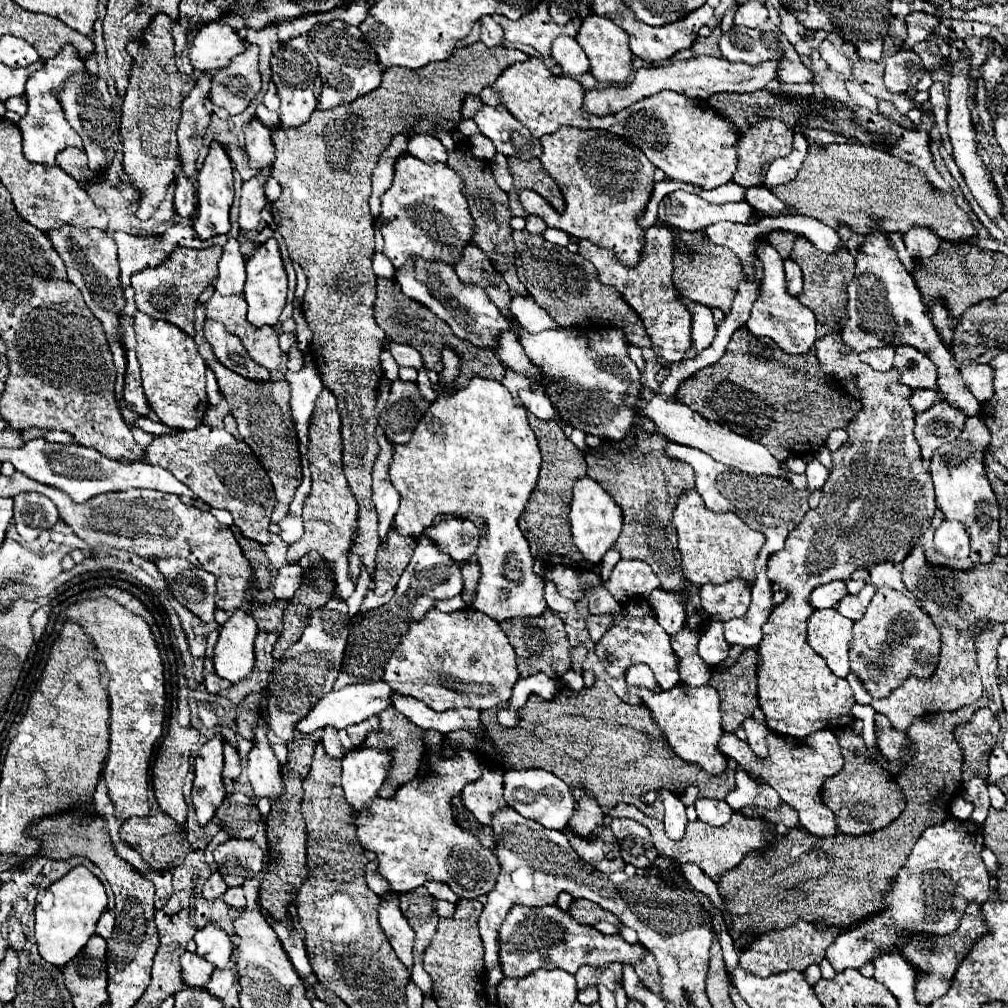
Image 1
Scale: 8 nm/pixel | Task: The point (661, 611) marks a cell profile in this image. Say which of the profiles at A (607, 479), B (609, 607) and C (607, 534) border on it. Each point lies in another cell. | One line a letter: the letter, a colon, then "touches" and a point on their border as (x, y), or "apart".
A: touches (673, 590)
B: apart
C: apart

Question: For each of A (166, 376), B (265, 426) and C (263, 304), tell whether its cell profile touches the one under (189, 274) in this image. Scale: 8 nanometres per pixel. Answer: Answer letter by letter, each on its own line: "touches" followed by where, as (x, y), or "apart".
A: touches (166, 321)
B: touches (194, 320)
C: apart

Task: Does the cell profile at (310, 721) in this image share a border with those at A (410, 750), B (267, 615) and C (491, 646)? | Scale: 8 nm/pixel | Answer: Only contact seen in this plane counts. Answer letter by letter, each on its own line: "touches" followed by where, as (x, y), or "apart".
A: touches (384, 709)
B: apart
C: touches (388, 685)

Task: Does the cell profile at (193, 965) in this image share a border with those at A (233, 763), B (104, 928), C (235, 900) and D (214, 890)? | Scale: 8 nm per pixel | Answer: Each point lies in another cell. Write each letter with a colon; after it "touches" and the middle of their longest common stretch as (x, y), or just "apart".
A: apart
B: apart
C: apart
D: apart

